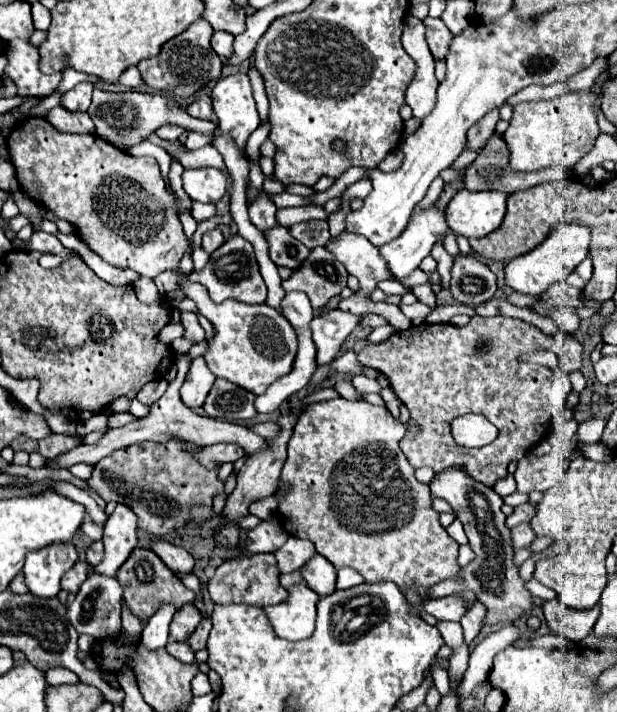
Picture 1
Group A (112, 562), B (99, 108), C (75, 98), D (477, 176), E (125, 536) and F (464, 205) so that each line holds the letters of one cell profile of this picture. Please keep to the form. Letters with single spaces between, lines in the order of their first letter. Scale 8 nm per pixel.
A E
B
C
D
F

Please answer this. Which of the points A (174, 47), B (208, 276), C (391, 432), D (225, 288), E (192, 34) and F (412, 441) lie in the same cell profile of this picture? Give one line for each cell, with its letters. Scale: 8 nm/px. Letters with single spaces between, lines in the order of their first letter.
A E
B D
C
F

